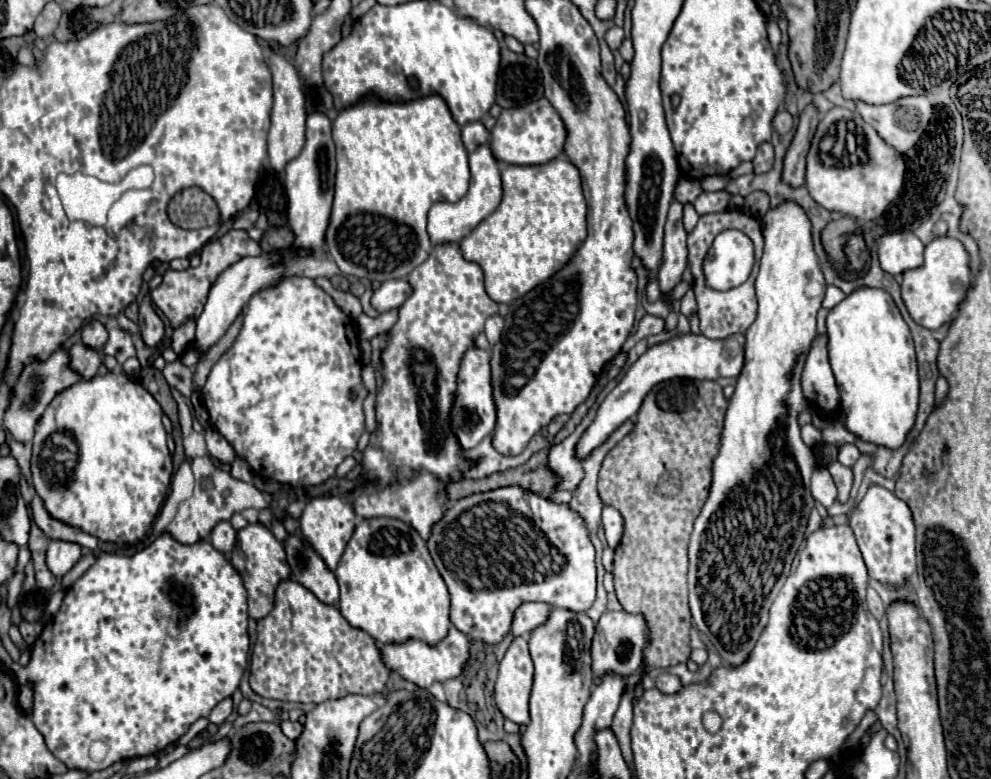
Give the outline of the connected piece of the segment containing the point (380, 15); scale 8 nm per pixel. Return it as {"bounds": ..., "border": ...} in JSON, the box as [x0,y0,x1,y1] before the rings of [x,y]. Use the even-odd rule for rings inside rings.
{"bounds":[324,1,500,127],"border":[[[408,1],[396,7],[376,3],[360,17],[352,33],[324,55],[324,87],[334,97],[336,111],[356,103],[360,95],[380,95],[388,103],[408,103],[440,95],[462,127],[480,121],[496,97],[500,45],[494,33],[460,17],[438,1]]]}

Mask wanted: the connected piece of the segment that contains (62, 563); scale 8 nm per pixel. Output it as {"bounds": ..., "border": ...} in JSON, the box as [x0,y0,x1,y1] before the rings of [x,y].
{"bounds":[46,541,82,577],"border":[[[50,541],[48,551],[46,551],[46,565],[54,577],[64,577],[82,557],[82,549],[74,543],[64,543],[64,541]]]}

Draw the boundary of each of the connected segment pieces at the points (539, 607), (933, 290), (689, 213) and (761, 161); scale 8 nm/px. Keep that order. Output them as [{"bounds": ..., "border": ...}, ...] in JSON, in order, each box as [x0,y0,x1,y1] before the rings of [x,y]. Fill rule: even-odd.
[{"bounds":[512,603,552,635],"border":[[[524,603],[518,607],[514,621],[512,621],[512,635],[526,635],[532,631],[532,627],[540,627],[544,619],[548,619],[548,611],[552,607],[548,603]]]},{"bounds":[902,237,970,329],"border":[[[938,237],[924,251],[924,265],[904,273],[902,281],[902,299],[910,313],[910,317],[926,327],[940,329],[944,323],[950,323],[958,303],[964,299],[964,293],[970,285],[970,269],[968,269],[968,253],[960,241],[950,237]]]},{"bounds":[683,203,699,233],"border":[[[687,203],[684,205],[684,213],[683,213],[683,223],[685,230],[689,233],[694,227],[697,225],[699,220],[699,215],[696,213],[693,205],[691,203]]]},{"bounds":[752,143,774,173],"border":[[[762,143],[758,147],[756,157],[752,159],[754,173],[766,173],[772,167],[772,161],[774,161],[774,149],[772,149],[772,145],[770,143]]]}]

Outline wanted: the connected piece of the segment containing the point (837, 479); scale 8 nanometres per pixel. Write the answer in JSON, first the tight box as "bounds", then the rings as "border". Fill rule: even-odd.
{"bounds":[828,461,852,503],"border":[[[838,461],[828,465],[828,471],[832,473],[832,479],[838,487],[838,501],[846,503],[850,497],[850,487],[852,487],[852,467],[844,467]]]}

